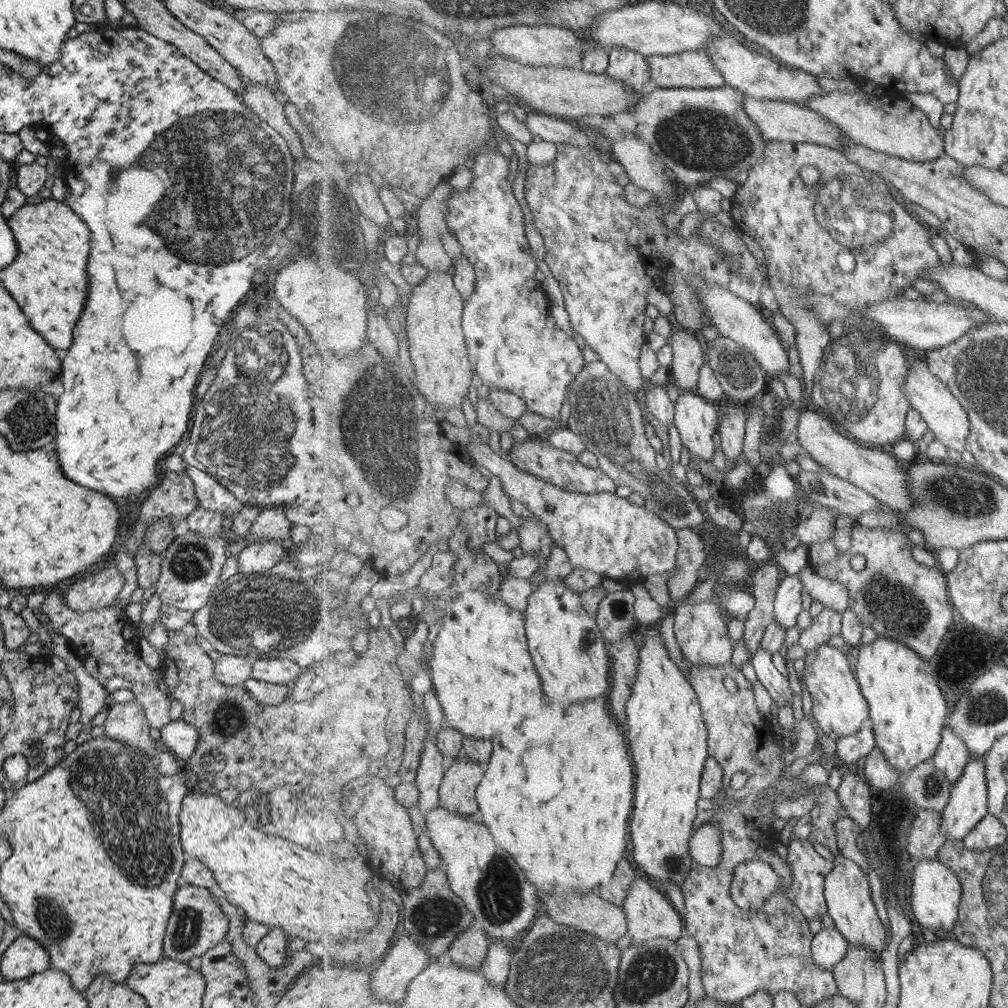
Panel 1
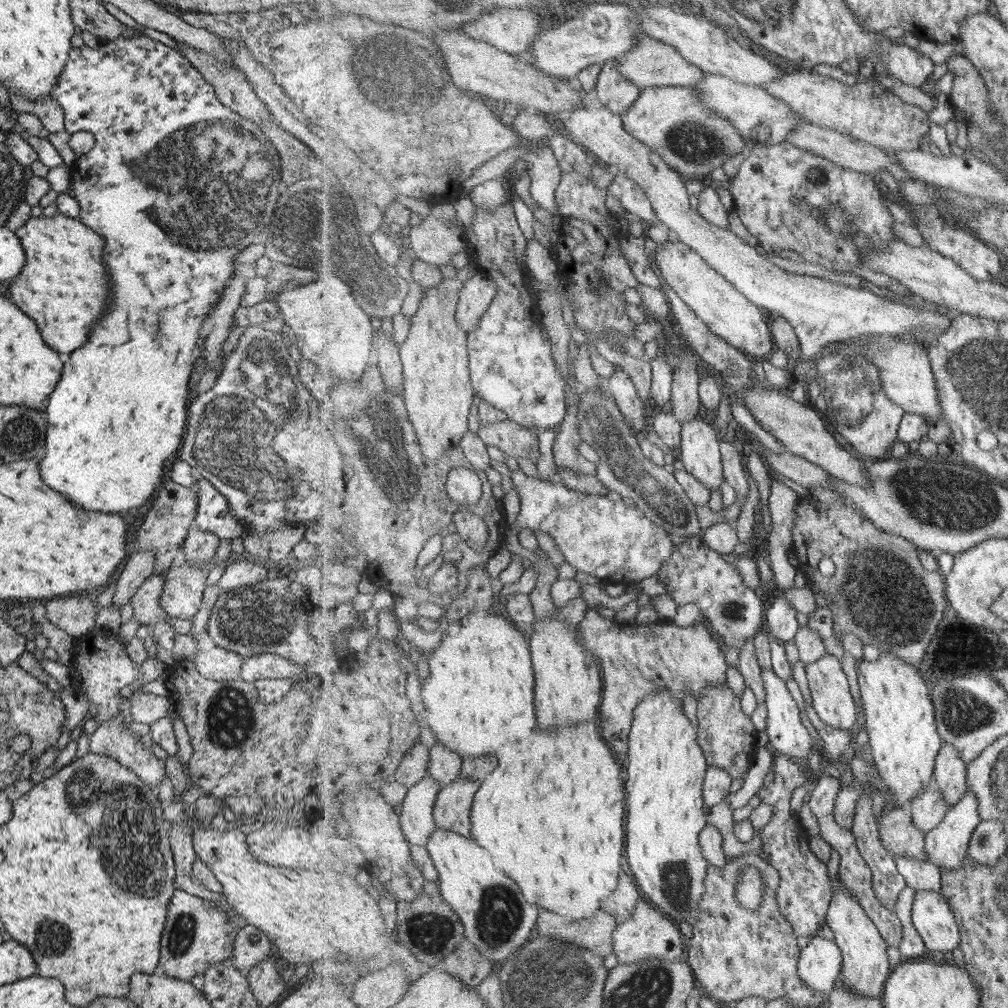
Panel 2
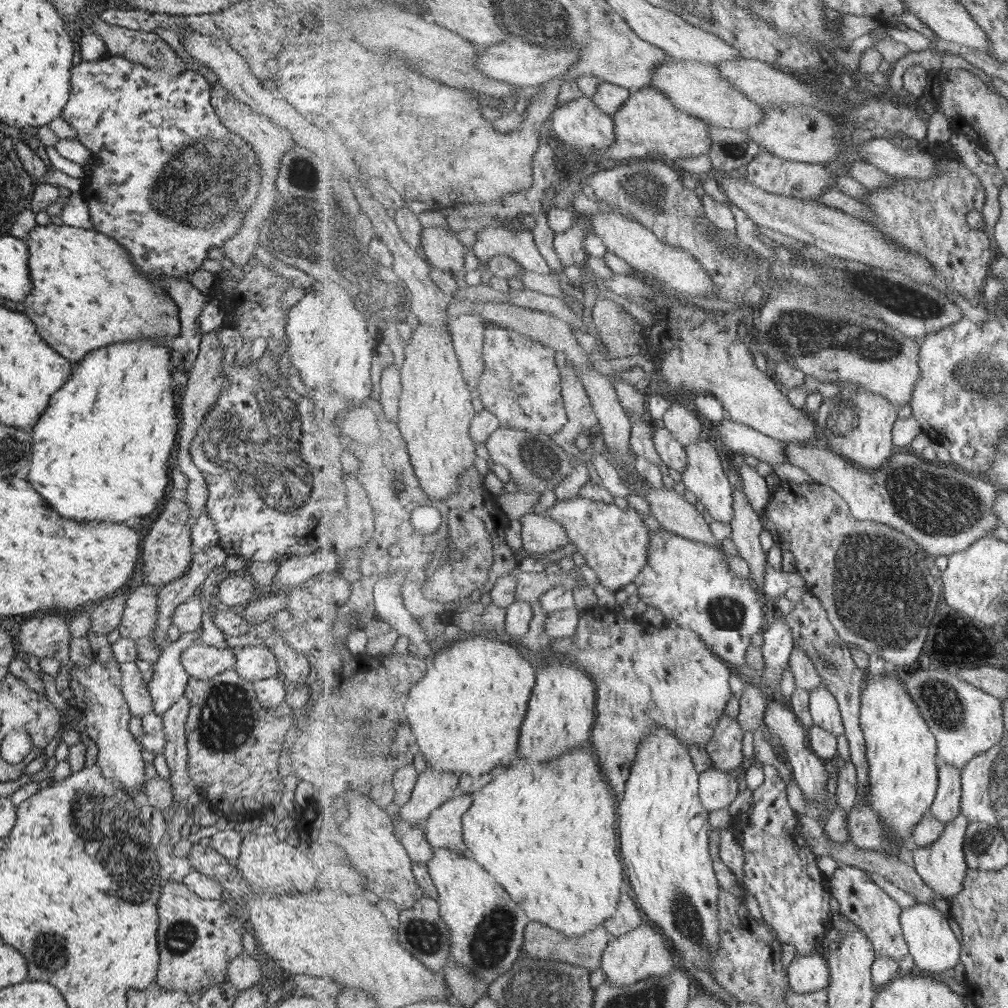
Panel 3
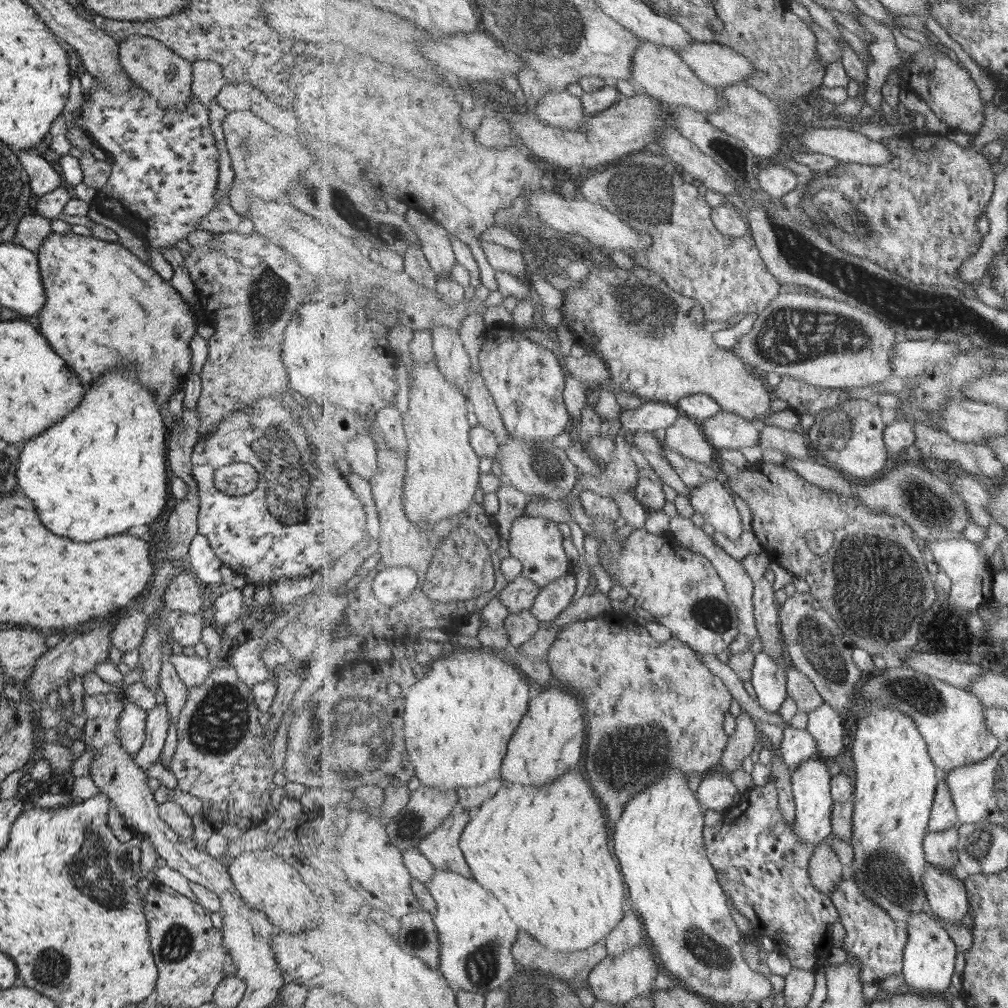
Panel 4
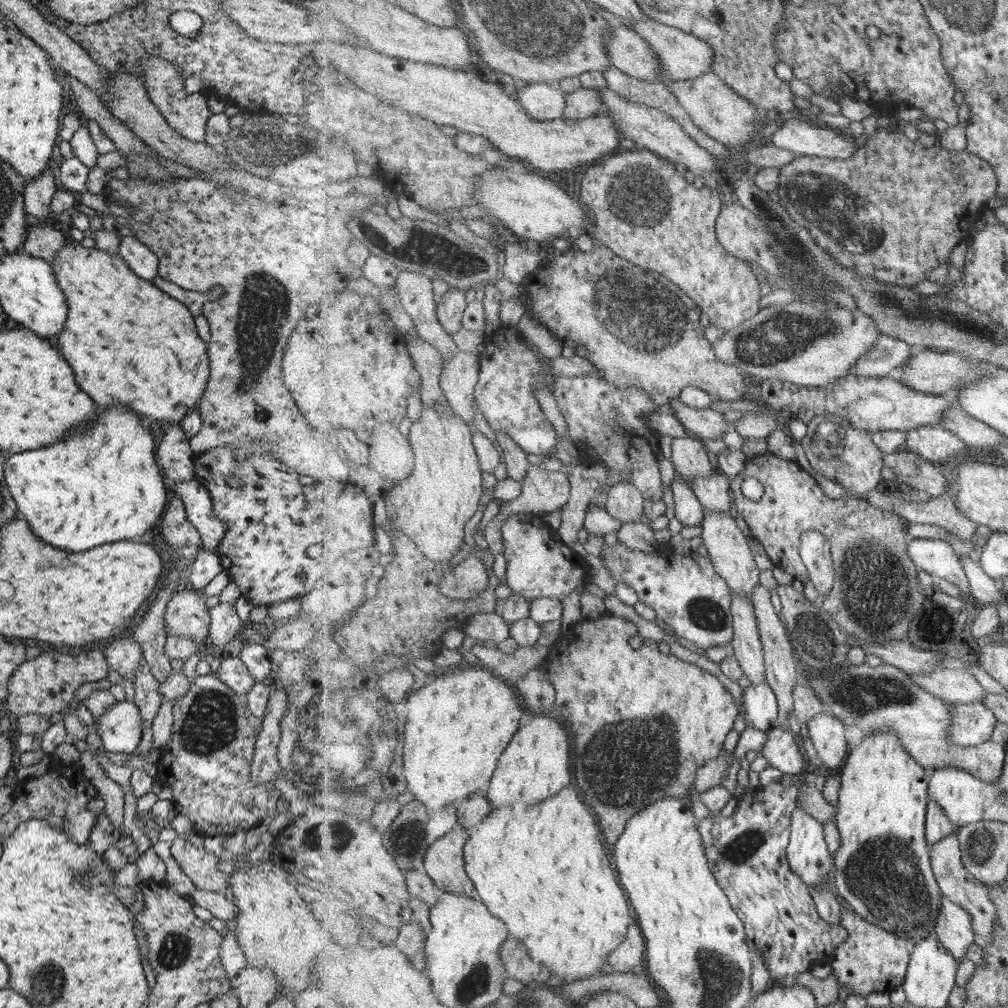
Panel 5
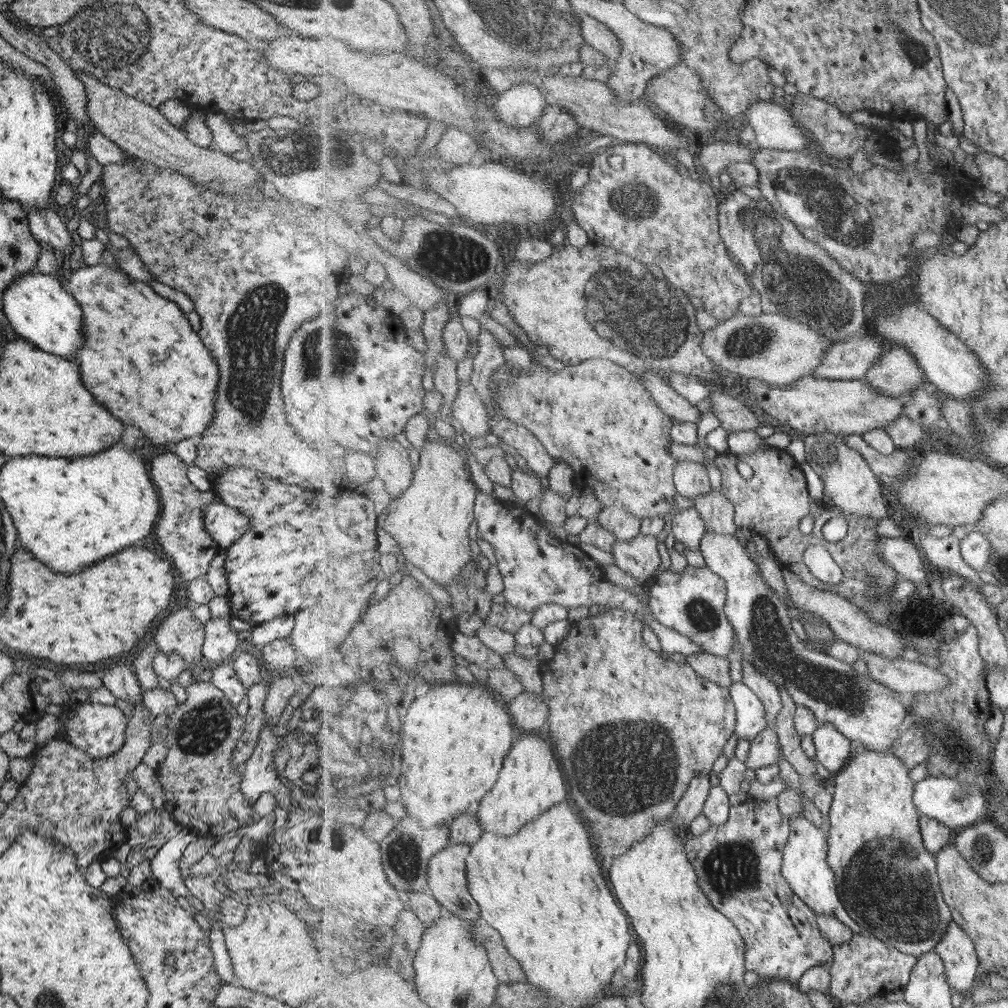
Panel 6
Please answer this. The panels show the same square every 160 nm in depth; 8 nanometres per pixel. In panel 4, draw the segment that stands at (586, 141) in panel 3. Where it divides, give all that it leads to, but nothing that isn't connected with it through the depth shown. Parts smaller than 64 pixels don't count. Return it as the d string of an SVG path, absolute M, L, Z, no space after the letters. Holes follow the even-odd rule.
M568 91L544 94L535 110L548 124L566 130L580 130L589 117L581 97L571 96Z

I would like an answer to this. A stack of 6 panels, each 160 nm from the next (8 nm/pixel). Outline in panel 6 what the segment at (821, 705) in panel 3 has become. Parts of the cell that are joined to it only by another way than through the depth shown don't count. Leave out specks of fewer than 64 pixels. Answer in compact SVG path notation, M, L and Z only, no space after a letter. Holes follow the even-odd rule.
M835 725L818 726L813 735L816 743L815 760L825 766L830 773L841 772L853 756L851 739Z

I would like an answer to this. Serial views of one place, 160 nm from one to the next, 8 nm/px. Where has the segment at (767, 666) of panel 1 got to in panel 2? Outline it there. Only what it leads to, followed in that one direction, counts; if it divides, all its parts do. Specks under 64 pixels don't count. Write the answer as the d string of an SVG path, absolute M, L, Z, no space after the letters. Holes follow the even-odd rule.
M762 669L762 677L766 688L766 729L765 732L769 736L770 744L781 754L789 755L791 758L797 759L800 763L807 765L809 754L811 754L811 746L813 746L813 738L809 734L809 730L803 726L801 722L801 710L795 702L795 698L791 696L784 678L779 678L778 674L772 669Z

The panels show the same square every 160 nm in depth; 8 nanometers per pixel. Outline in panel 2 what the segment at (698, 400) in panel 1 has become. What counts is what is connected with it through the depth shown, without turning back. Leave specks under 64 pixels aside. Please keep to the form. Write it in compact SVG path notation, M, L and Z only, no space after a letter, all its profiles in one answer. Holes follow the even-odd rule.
M703 414L682 424L682 463L684 470L695 477L706 488L712 491L720 491L719 486L725 481L724 466L720 442L723 435L713 430L713 426L705 420Z

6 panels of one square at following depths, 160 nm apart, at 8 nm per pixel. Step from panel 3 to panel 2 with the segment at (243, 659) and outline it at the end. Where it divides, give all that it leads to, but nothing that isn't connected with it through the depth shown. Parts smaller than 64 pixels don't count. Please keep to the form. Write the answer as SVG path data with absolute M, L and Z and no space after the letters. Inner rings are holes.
M272 651L243 657L239 679L253 683L257 679L295 678L302 675L302 664L291 663Z

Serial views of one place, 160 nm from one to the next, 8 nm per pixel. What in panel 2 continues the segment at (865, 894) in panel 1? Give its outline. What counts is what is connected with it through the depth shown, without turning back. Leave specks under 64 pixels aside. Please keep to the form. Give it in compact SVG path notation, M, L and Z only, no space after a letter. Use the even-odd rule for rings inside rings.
M838 874L838 881L841 886L834 892L828 911L827 925L834 933L835 941L844 956L844 967L840 979L843 980L845 988L853 994L881 997L893 972L889 962L889 954L887 954L887 943L885 938L881 936L879 928L861 906L860 900L843 883L840 874Z

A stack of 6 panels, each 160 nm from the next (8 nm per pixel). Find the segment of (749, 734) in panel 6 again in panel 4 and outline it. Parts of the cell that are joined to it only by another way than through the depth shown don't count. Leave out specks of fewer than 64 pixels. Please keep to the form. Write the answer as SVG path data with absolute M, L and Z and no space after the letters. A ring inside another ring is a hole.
M763 649L756 656L752 674L752 687L757 702L767 712L775 712L781 708L788 695L786 666L781 666L767 651Z

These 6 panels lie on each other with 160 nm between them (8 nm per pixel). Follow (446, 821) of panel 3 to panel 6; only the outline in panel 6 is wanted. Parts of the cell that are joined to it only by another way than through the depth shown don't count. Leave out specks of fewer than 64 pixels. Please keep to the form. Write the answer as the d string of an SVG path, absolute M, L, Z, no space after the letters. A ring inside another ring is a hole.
M449 844L449 848L437 853L428 864L428 883L430 892L441 903L444 911L474 922L481 919L481 908L469 890L467 864L469 852L471 852L469 844L453 844L453 846Z

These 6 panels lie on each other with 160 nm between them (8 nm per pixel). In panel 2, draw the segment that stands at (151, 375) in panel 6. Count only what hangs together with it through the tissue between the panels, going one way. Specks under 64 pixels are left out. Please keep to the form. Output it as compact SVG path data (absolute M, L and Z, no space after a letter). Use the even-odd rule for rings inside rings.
M61 213L49 217L31 216L14 230L14 235L25 250L25 264L21 272L16 274L17 278L13 278L13 282L9 284L9 296L13 304L19 310L23 310L36 325L39 324L39 334L49 348L61 354L73 352L75 348L85 344L89 328L93 326L91 322L97 322L99 314L105 310L101 306L105 306L109 294L109 280L99 258L103 250L103 238L78 219L69 218Z

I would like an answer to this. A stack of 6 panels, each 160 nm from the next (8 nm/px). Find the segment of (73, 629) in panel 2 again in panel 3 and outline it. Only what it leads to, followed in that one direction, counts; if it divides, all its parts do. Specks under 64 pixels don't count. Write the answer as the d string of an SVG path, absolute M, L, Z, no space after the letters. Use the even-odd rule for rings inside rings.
M52 613L21 620L17 630L12 632L14 642L17 642L16 650L37 658L53 658L71 670L74 665L68 659L69 640L72 638L69 621L62 614Z

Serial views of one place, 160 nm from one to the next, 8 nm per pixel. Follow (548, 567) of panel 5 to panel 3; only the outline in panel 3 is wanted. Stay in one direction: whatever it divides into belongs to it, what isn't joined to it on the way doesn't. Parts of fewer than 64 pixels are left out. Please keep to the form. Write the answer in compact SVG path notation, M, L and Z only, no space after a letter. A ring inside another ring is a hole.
M534 513L522 516L522 539L524 550L531 554L555 552L570 542L564 526L551 517Z

